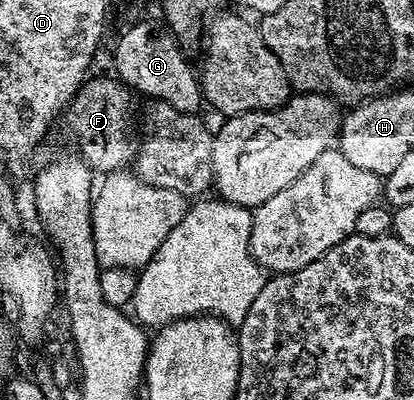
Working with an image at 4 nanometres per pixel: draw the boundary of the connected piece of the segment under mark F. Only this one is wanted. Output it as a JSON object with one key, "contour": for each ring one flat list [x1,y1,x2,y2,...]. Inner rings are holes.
{"contour":[[109,75,89,78,62,117,62,125,76,138,84,162,100,173,131,168,142,142,141,132,136,132,137,96,127,83]]}

